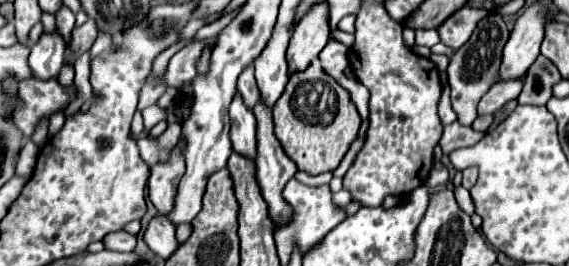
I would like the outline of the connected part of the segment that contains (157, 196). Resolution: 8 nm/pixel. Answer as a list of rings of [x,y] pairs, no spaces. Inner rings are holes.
[[[184,146],[172,148],[166,162],[158,162],[152,166],[152,174],[148,180],[148,198],[160,214],[168,214],[174,206],[174,194],[184,174],[184,158],[180,158],[180,150],[184,150]]]

